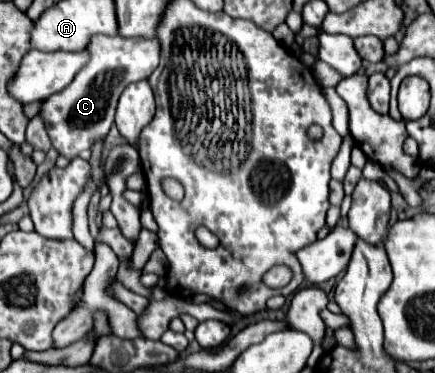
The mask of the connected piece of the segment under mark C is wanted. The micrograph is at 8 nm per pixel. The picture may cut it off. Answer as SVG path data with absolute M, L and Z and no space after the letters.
M95 35L89 43L91 59L73 79L73 83L49 97L43 107L41 115L47 125L47 133L51 137L53 147L59 155L67 159L75 159L79 151L91 149L93 141L105 137L113 125L115 107L123 89L131 83L147 79L159 65L161 45L153 39L125 39L125 37L109 37L109 35Z

